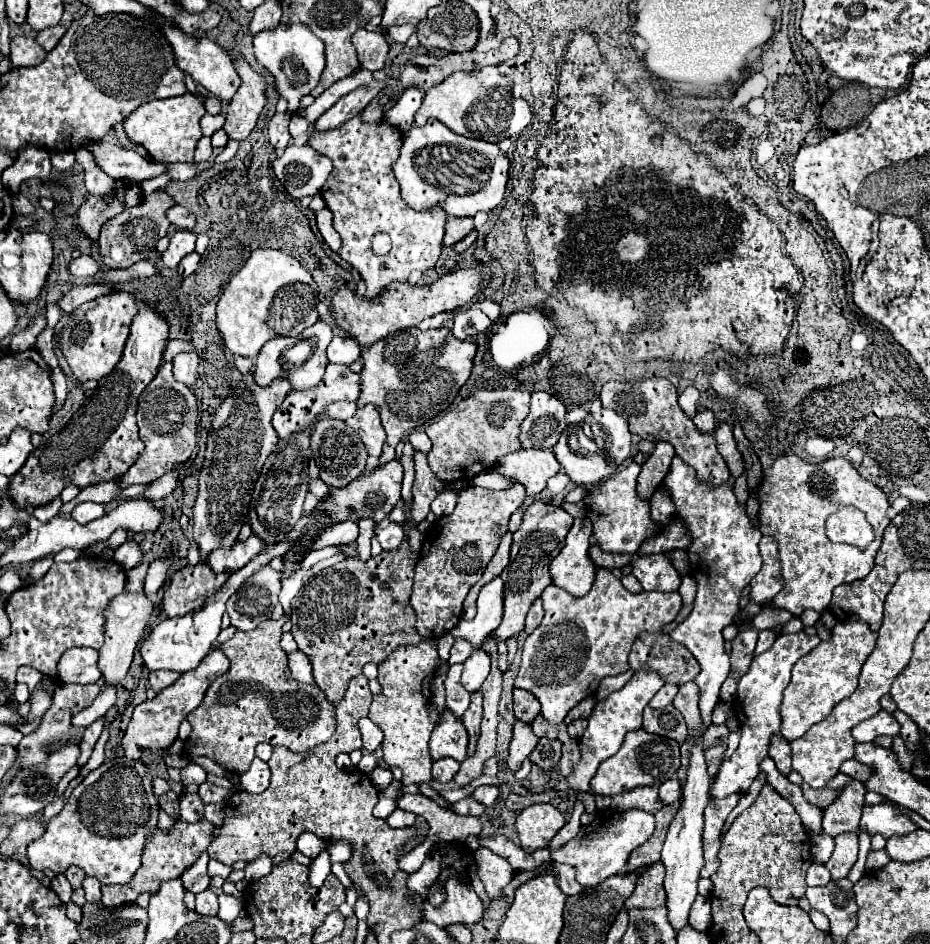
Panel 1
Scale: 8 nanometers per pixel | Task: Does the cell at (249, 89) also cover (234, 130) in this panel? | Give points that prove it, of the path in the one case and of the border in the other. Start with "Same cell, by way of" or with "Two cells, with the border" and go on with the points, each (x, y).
Same cell, by way of (240, 116), (233, 127)

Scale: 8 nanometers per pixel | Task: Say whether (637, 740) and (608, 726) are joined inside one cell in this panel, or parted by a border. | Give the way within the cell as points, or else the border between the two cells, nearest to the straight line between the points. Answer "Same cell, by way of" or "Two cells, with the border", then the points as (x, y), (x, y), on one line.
Two cells, with the border (591, 792), (591, 782), (594, 775), (598, 772), (600, 765), (622, 748), (625, 736), (630, 731), (642, 728)

